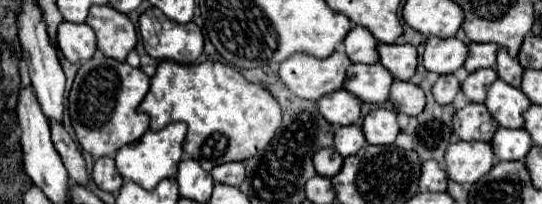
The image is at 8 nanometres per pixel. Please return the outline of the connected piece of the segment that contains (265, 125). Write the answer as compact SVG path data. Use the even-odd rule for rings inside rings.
M213 60L191 66L159 62L139 112L149 114L151 130L161 130L175 120L187 122L185 152L207 172L213 166L259 154L281 126L281 106L267 88L247 82L239 70Z

